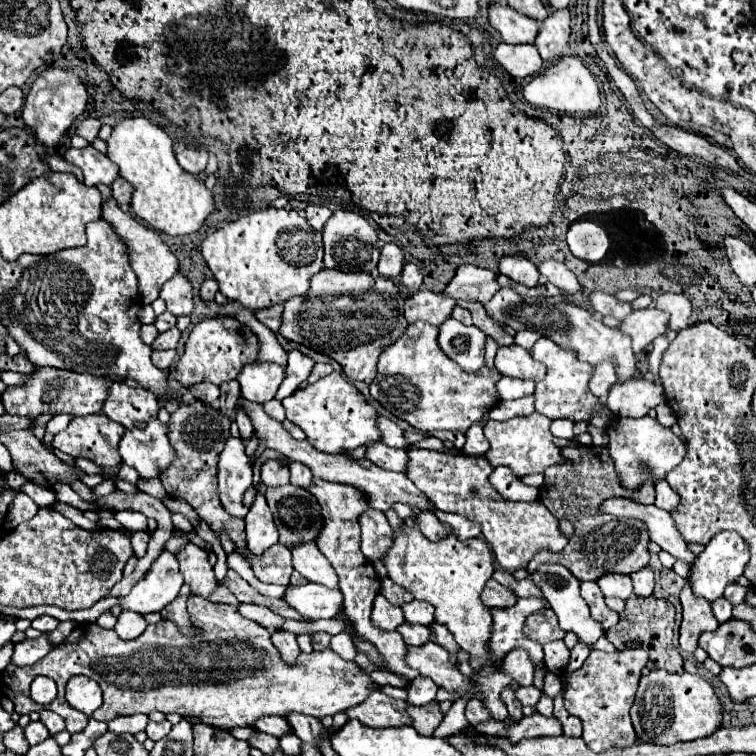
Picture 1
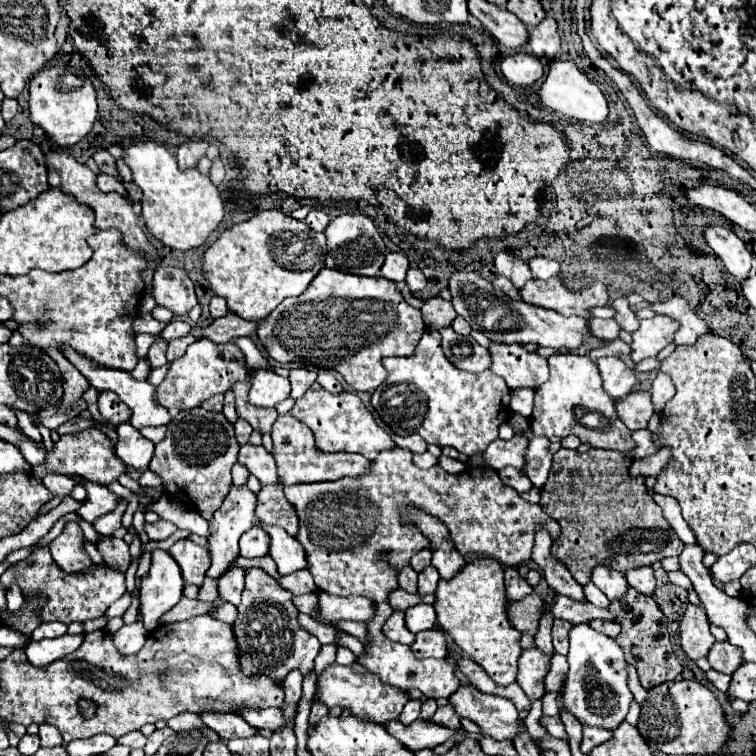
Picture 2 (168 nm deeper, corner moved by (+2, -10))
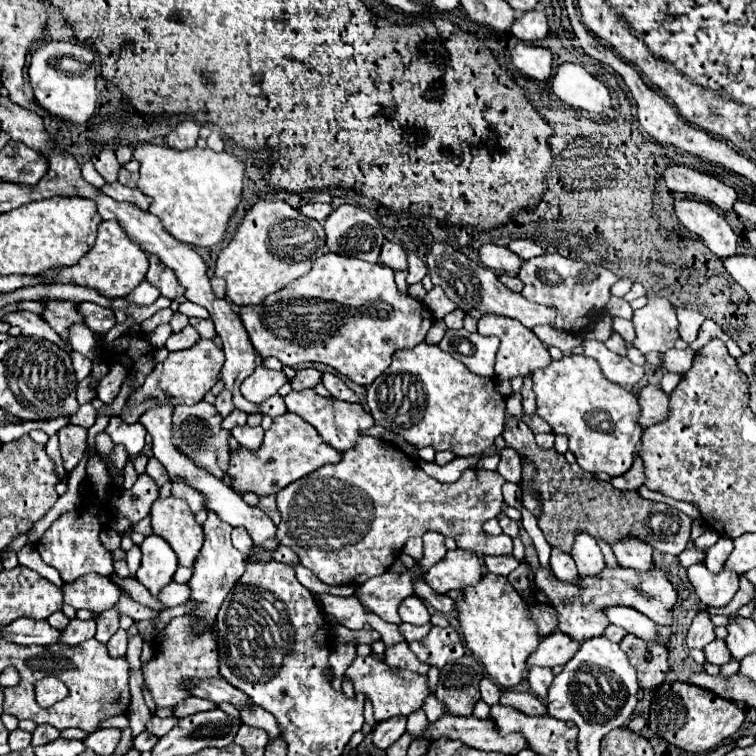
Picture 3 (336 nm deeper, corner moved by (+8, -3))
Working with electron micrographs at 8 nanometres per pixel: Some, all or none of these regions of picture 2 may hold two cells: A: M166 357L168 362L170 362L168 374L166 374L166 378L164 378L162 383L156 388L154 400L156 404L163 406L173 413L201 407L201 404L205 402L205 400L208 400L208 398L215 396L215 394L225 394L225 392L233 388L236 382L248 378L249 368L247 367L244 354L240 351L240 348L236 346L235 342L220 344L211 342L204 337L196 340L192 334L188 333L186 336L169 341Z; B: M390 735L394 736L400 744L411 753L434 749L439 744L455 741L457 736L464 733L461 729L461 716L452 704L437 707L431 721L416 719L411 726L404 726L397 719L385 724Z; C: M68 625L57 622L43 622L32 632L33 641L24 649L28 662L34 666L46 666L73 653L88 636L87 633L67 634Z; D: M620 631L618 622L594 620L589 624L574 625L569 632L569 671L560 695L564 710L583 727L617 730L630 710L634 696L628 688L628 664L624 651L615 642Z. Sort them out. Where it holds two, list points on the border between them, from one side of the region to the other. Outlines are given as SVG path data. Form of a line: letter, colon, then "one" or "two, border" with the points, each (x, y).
A: two, border (197, 341), (193, 342), (180, 357), (170, 363)
B: two, border (430, 721), (452, 729), (460, 729)
C: two, border (66, 634), (63, 633), (55, 638), (42, 638), (33, 641)
D: two, border (588, 625), (601, 631), (614, 639)

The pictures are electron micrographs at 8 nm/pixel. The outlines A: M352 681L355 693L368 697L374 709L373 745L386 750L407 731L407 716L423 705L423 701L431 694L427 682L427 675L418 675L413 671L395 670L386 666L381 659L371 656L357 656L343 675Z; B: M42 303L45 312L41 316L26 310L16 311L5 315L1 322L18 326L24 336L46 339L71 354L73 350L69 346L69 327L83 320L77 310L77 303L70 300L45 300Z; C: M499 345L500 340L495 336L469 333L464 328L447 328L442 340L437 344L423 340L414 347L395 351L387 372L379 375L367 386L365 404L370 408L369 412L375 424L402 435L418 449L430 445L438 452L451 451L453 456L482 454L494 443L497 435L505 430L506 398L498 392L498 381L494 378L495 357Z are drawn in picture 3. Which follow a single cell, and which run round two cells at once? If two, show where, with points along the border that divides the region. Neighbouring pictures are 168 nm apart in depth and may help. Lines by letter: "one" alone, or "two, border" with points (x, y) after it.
A: two, border (406, 716), (395, 714), (377, 722)
B: two, border (41, 315), (49, 326), (68, 344)
C: two, border (437, 343), (442, 350), (451, 354), (473, 372), (493, 377)

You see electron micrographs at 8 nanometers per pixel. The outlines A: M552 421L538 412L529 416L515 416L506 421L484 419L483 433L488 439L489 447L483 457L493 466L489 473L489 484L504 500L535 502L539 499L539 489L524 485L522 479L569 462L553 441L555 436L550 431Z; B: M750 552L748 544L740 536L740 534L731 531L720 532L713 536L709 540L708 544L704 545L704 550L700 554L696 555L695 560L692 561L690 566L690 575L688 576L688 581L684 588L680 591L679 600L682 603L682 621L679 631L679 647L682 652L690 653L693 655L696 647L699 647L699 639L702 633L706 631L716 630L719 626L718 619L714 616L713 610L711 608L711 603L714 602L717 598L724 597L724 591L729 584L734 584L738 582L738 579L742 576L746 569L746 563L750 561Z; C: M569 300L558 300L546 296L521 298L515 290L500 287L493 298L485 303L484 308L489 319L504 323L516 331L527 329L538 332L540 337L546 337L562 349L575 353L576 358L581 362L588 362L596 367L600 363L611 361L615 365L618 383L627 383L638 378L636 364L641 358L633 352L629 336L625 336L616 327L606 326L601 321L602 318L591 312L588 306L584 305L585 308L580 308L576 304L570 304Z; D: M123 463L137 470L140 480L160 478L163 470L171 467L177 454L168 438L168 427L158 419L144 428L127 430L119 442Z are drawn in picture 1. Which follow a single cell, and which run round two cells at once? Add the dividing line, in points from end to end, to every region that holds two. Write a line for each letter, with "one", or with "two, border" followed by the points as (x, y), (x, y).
A: two, border (493, 468), (497, 465), (503, 465), (521, 479)
B: two, border (687, 583), (694, 594), (710, 603)
C: one
D: one

